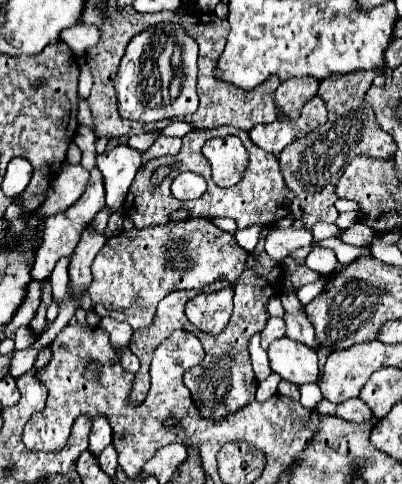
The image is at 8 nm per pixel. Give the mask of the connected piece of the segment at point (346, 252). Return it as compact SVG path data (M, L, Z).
M328 238L325 240L313 240L313 246L323 246L332 249L340 264L347 264L360 257L372 257L369 247L356 247L343 243L338 238Z

